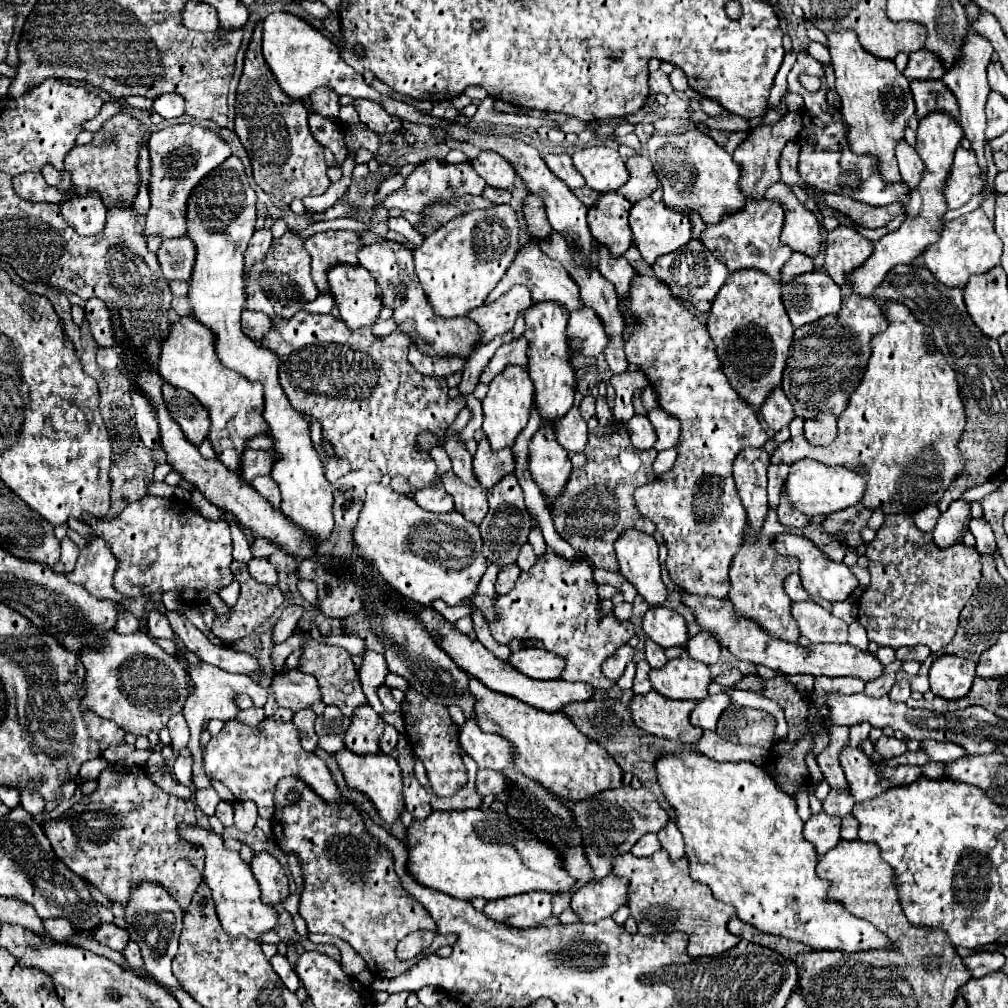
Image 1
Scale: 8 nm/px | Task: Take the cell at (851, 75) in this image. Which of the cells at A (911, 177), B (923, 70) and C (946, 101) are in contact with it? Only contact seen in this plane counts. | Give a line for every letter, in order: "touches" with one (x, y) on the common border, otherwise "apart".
A: touches (897, 160)
B: touches (905, 77)
C: touches (913, 98)

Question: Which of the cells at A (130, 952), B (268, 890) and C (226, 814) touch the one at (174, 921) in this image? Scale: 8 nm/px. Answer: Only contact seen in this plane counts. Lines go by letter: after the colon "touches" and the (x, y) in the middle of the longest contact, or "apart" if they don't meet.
A: touches (139, 949)
B: apart
C: apart

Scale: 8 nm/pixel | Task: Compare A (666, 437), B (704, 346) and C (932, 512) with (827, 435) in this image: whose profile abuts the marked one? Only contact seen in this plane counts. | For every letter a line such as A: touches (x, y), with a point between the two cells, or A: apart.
A: apart
B: apart
C: apart

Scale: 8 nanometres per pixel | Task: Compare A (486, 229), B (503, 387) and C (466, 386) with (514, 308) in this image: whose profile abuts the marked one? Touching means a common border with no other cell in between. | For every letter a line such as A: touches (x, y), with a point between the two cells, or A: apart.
A: touches (475, 308)
B: apart
C: touches (493, 338)

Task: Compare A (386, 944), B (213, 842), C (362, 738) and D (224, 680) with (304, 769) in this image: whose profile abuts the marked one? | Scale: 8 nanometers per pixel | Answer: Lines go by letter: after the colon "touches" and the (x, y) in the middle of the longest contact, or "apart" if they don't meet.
A: touches (309, 787)
B: apart
C: apart
D: touches (203, 766)

